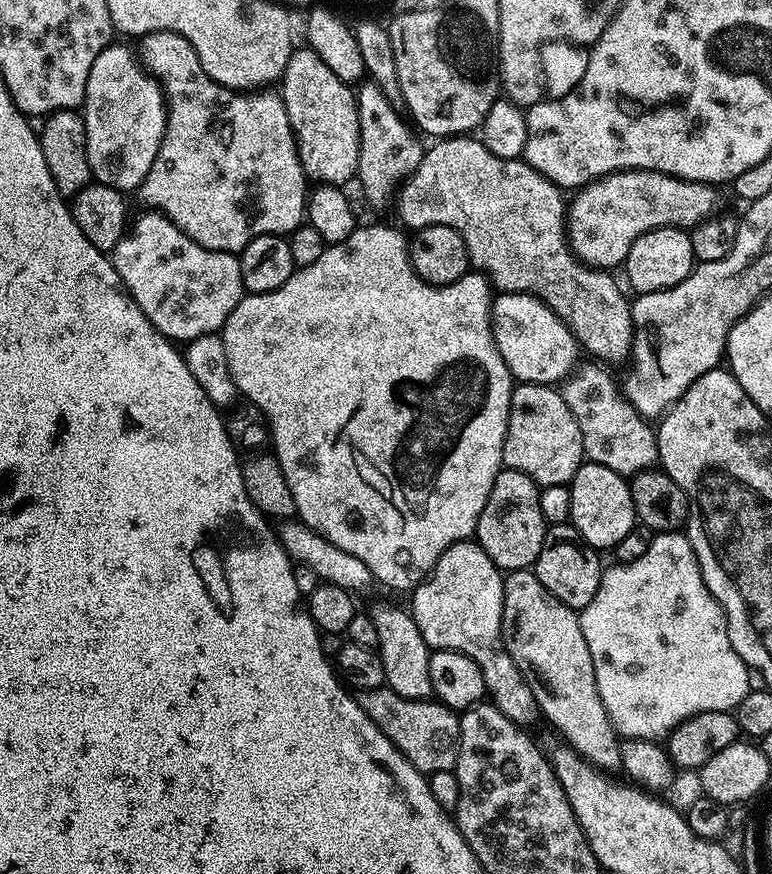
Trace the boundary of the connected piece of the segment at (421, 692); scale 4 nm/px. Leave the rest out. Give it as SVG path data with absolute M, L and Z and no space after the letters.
M376 604L370 608L370 615L374 626L378 629L378 642L380 647L378 653L385 670L384 684L393 688L402 698L414 698L423 700L433 695L432 683L430 682L430 649L422 638L422 630L414 622L411 611L399 608L396 604Z

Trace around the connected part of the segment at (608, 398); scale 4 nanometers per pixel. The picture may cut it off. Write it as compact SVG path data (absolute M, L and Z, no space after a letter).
M581 363L559 389L560 397L570 406L570 414L574 414L574 422L578 422L578 430L582 430L585 457L625 478L649 471L658 460L653 425L648 425L651 423L628 401L610 373L603 372L599 363L588 363L592 364Z

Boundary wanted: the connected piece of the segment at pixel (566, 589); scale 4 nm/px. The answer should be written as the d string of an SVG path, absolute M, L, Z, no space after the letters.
M571 522L553 524L545 531L542 550L536 559L534 571L538 582L542 582L542 586L546 586L550 594L554 594L554 598L579 610L589 604L594 594L598 594L602 571L600 556L601 553L585 542L580 531Z

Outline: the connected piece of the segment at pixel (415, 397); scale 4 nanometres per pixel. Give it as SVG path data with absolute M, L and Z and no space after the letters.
M368 224L365 228L364 225L358 226L352 231L350 238L346 238L346 242L327 245L322 255L314 262L310 262L310 266L297 268L290 278L286 278L286 282L282 282L282 286L278 286L278 290L245 294L238 302L238 306L234 306L230 318L226 318L222 335L226 346L226 362L230 366L230 374L236 384L236 391L241 397L245 396L243 399L247 403L253 404L264 416L267 431L270 433L270 447L273 448L271 448L271 451L274 453L276 461L282 466L282 474L286 474L286 486L290 486L290 494L294 494L296 516L307 528L312 528L330 542L334 542L334 546L338 546L338 550L346 550L346 554L354 554L354 558L366 562L373 581L379 582L381 580L388 588L408 588L407 590L412 590L415 589L416 585L422 584L428 579L428 573L431 572L433 566L438 562L438 558L447 548L460 540L469 539L475 533L478 518L482 514L482 506L486 506L486 498L490 498L494 478L502 471L504 439L508 433L508 415L510 414L510 398L514 387L514 377L512 371L506 366L506 362L502 362L502 354L498 354L496 343L492 340L494 292L489 285L488 277L482 272L469 270L464 273L462 278L458 278L452 284L426 283L414 270L410 255L410 244L406 236L405 240L403 236L405 233L399 227L396 228L387 228L384 224Z

